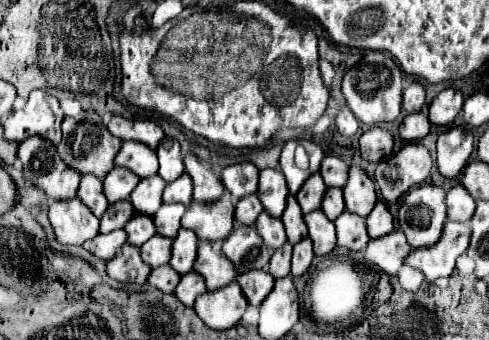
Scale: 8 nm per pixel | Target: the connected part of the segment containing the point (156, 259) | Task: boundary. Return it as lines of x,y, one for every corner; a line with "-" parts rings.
154,235
152,239
148,239
148,241
140,247
142,261
148,263
150,267
166,265
166,263
170,261
170,241
172,241
172,239
162,237
162,235

